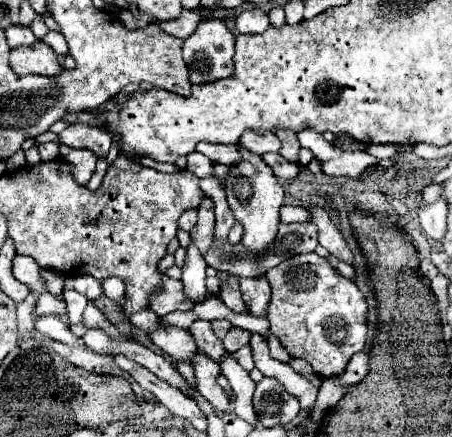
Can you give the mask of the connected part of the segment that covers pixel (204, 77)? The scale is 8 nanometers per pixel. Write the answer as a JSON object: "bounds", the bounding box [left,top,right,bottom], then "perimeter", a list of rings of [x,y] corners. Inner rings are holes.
{"bounds":[182,19,234,83],"perimeter":[[[202,19],[196,31],[182,45],[182,57],[190,69],[190,83],[210,83],[232,75],[234,71],[232,55],[234,55],[234,35],[228,31],[222,19]]]}

